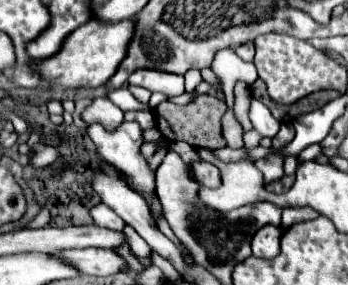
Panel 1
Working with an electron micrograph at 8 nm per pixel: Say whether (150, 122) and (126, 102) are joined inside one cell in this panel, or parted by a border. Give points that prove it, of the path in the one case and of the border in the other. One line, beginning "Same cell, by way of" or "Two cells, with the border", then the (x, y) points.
Two cells, with the border (125, 113), (144, 110), (150, 111)

